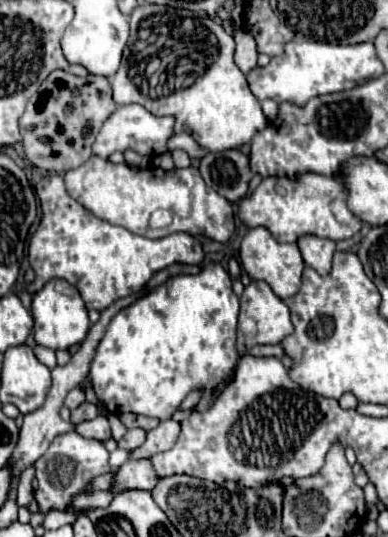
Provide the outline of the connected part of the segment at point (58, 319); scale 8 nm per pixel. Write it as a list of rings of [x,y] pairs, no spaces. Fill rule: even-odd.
[[[51,279],[35,297],[31,303],[31,313],[35,319],[33,327],[33,337],[39,345],[59,351],[59,349],[69,349],[77,343],[81,343],[89,331],[89,317],[87,317],[87,307],[83,305],[83,299],[79,291],[63,281],[63,279]]]

